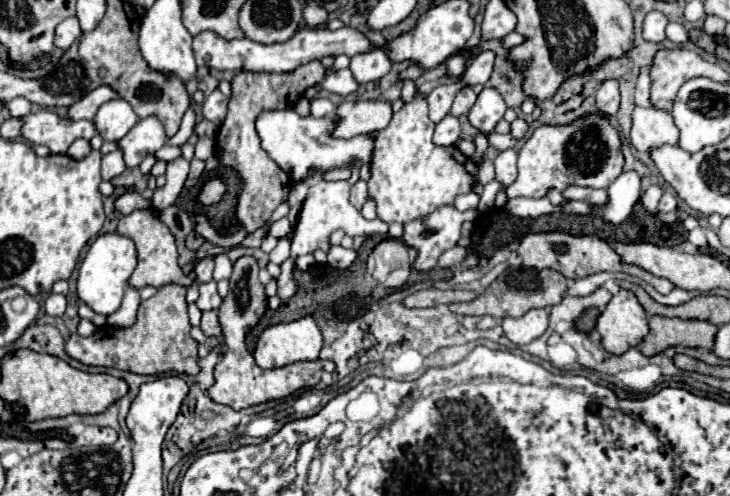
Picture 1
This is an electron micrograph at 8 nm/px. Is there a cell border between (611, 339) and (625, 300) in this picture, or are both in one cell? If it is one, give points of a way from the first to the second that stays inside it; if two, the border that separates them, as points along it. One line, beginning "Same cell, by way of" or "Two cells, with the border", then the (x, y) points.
Same cell, by way of (621, 322)

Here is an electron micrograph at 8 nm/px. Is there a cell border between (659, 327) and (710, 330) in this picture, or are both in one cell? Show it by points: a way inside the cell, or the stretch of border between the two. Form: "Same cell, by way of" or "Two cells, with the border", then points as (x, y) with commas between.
Same cell, by way of (685, 335)

